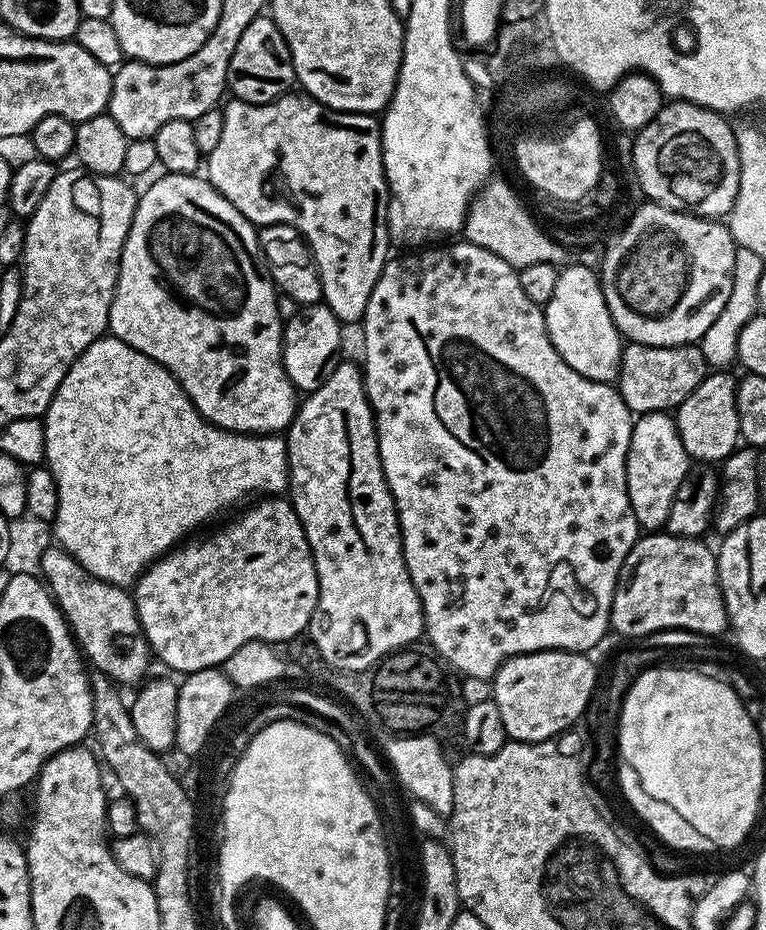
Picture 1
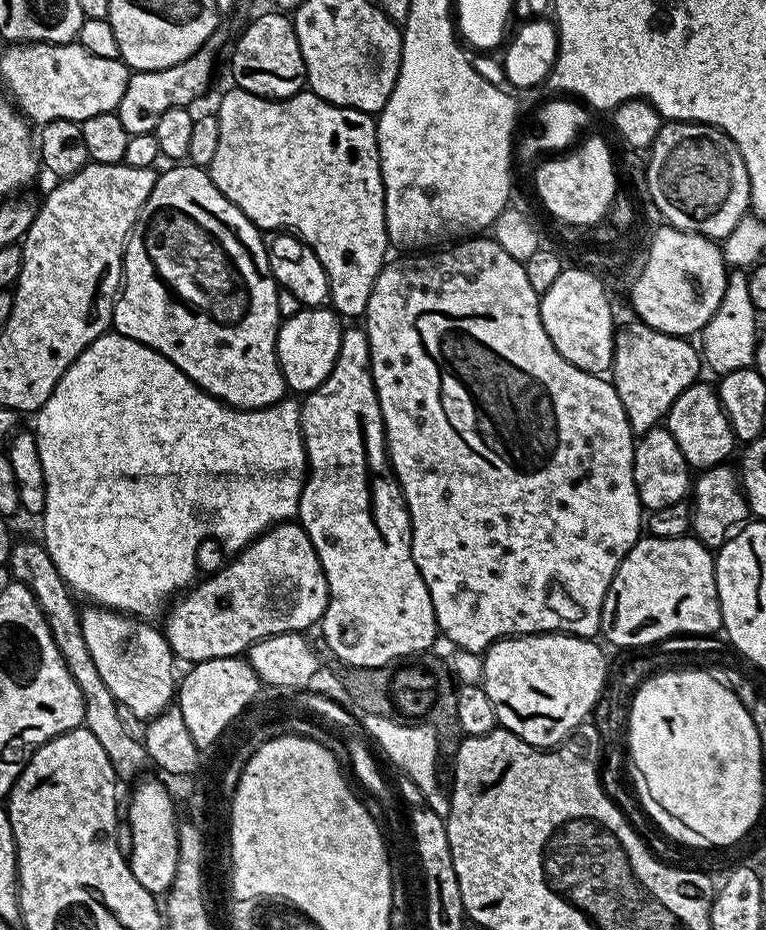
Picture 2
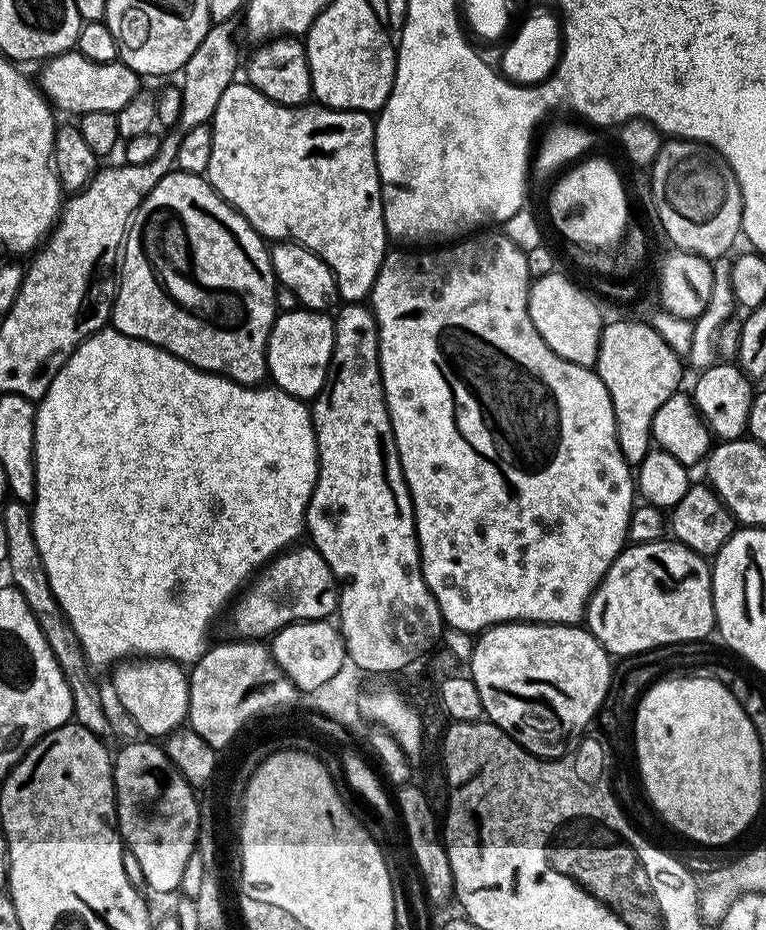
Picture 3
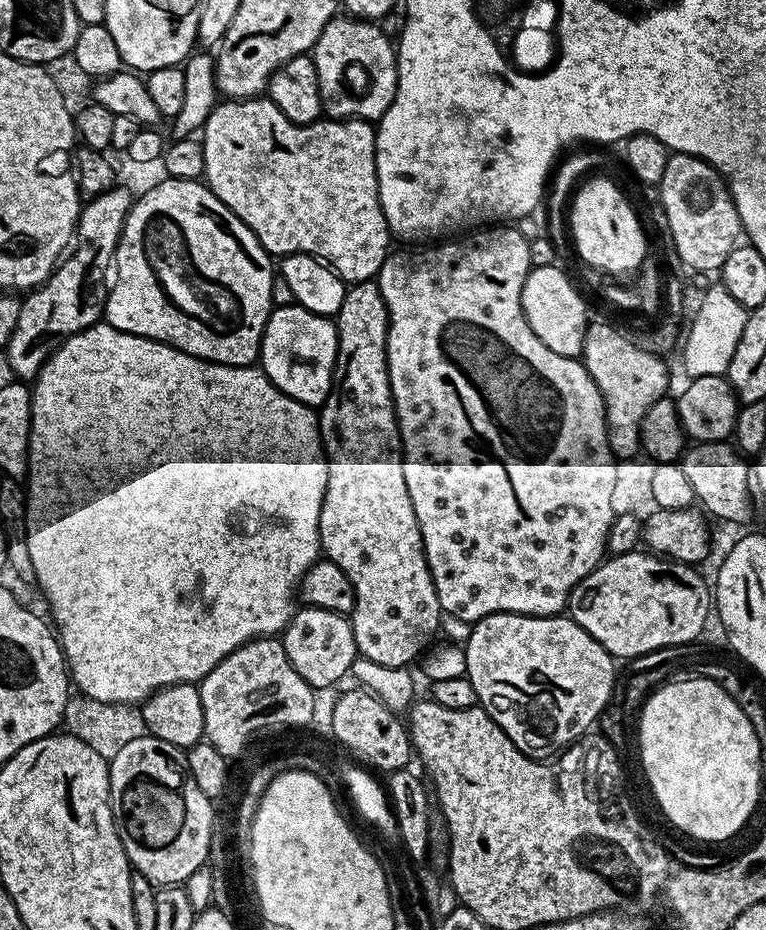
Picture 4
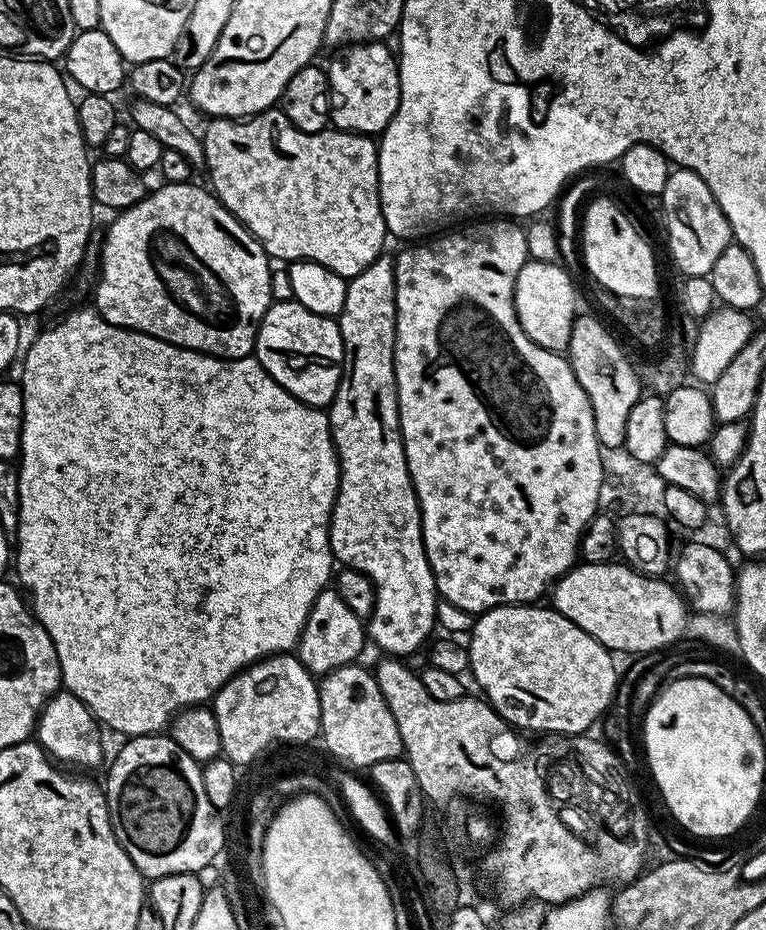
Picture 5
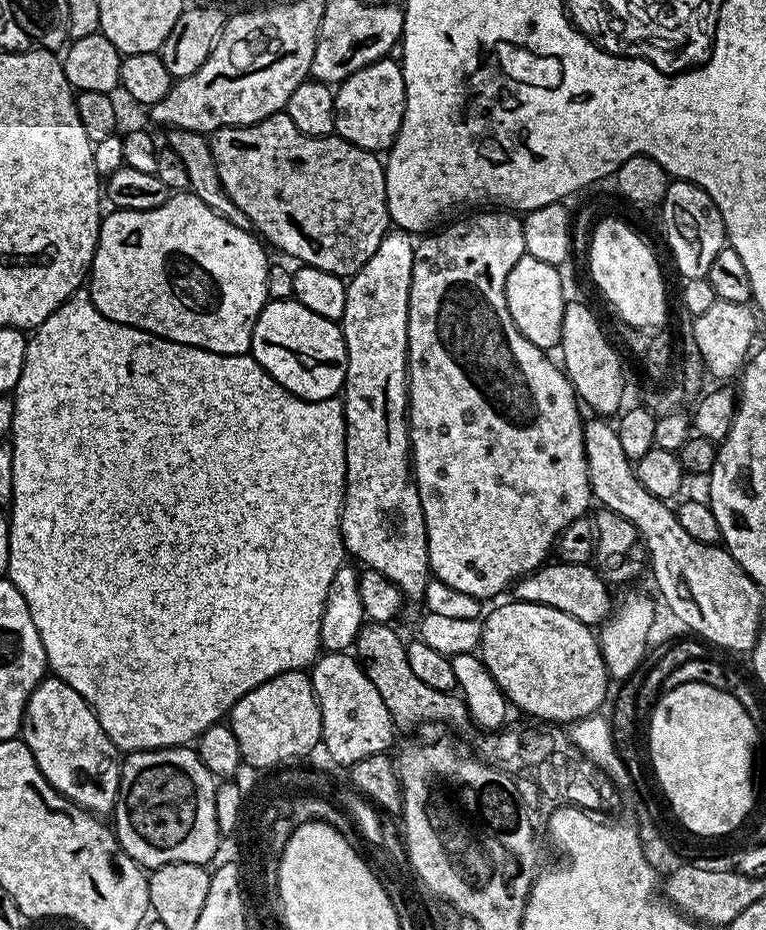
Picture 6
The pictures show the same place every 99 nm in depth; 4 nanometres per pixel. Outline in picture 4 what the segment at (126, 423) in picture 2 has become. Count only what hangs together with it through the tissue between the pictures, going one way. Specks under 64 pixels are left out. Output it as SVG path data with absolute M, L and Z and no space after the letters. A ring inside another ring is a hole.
M106 322L92 324L86 330L76 332L73 336L68 337L52 353L50 359L41 366L40 373L36 376L30 391L32 393L32 429L28 439L28 475L26 477L26 535L30 550L30 562L34 562L35 583L40 584L45 598L48 599L48 608L52 611L50 620L54 625L60 648L64 652L71 683L81 697L96 699L98 702L106 704L140 706L145 700L155 696L160 689L168 688L171 684L190 684L204 680L206 674L210 674L210 670L214 670L214 666L218 666L218 662L229 656L236 648L241 648L244 644L249 644L250 641L257 638L272 638L283 633L284 627L292 621L292 613L297 611L297 596L301 580L310 570L310 566L322 556L320 515L326 494L328 460L324 444L320 441L320 421L313 409L294 398L290 398L286 393L279 392L272 385L272 379L259 366L230 366L229 364L215 364L209 360L194 358L190 354L178 350L173 344L163 344L138 334L126 334Z

